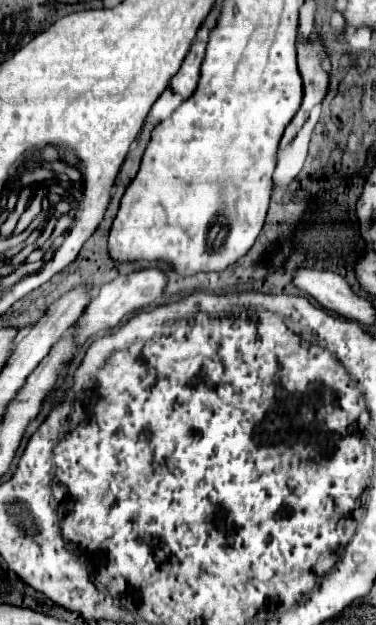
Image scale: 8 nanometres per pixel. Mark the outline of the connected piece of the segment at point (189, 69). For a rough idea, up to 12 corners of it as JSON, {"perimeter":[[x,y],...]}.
{"perimeter":[[194,40],[178,74],[174,94],[188,100],[198,86],[206,40]]}

